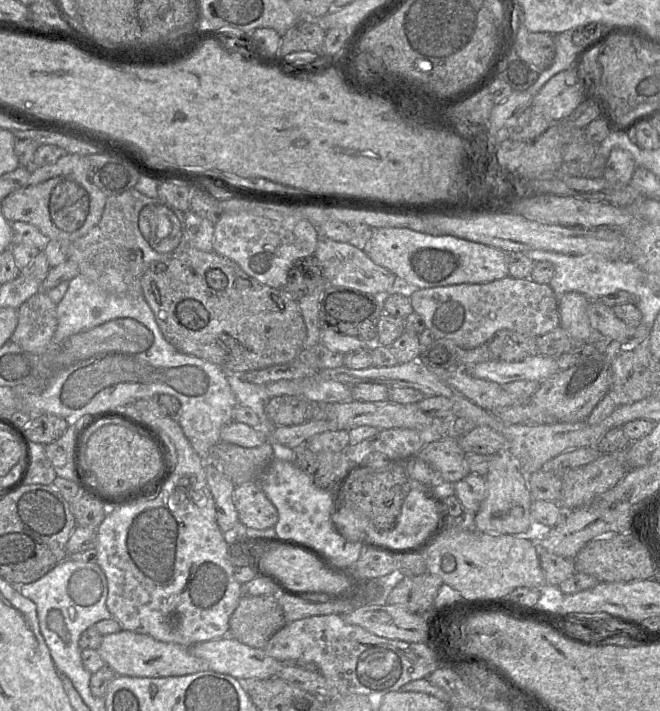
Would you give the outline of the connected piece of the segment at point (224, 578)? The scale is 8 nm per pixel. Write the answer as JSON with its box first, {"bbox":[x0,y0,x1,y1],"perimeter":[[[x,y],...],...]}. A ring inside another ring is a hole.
{"bbox":[96,395,243,647],"perimeter":[[[157,395],[122,408],[166,433],[174,470],[155,499],[139,500],[107,510],[104,521],[97,528],[96,563],[107,579],[107,609],[122,630],[146,634],[161,642],[191,647],[220,639],[229,630],[230,617],[243,595],[242,584],[234,578],[231,546],[217,523],[214,499],[207,485],[205,462],[191,446],[180,424],[157,402]]]}

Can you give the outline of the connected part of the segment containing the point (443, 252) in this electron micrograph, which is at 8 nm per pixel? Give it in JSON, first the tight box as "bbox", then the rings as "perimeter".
{"bbox":[364,227,508,288],"perimeter":[[[405,227],[372,228],[373,233],[364,247],[364,252],[379,266],[392,272],[418,288],[432,288],[454,284],[479,284],[508,276],[507,253],[481,243],[452,235],[430,235]]]}

